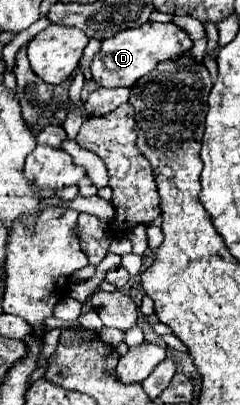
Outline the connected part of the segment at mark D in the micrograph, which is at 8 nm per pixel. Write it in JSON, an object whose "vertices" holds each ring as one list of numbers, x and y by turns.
{"vertices":[[146,21,136,29,126,29,114,37,102,41,100,53,92,61,92,81,100,87,130,87,140,77,156,67,158,61,180,57,182,53,192,49,192,41,186,31,176,27,174,23,152,23]]}

